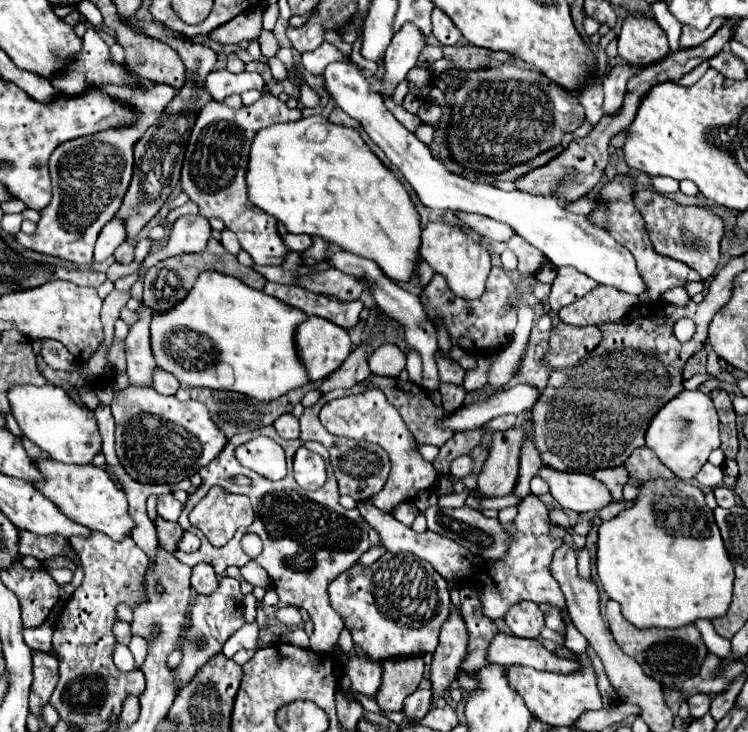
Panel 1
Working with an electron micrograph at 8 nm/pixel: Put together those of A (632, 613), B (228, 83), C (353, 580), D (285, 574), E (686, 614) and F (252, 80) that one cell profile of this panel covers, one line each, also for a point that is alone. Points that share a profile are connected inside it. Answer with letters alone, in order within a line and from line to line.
A E
B F
C
D

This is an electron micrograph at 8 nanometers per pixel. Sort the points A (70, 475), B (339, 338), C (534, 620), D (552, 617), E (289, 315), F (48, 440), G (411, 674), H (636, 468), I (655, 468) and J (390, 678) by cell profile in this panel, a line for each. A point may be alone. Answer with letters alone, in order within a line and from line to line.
A
B
C
D
E
F
G J
H I

